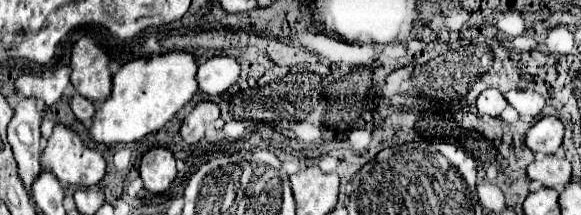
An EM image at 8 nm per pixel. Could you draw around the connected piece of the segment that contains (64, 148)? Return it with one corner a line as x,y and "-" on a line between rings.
58,124
54,128
54,134
50,136
48,144
46,144
46,150
42,152
42,158
40,158
40,164
44,170
52,172
62,184
72,184
72,186
94,186
102,180
104,176
104,170
106,170
106,162
102,158
102,154
98,150
92,150
92,148
86,148
78,134
72,132
70,128

